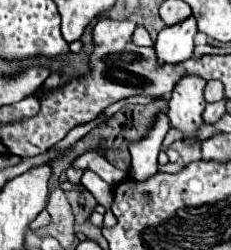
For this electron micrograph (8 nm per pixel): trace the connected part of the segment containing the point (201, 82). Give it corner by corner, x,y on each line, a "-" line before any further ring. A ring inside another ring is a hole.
184,75
168,101
168,119
170,125
186,135
194,135
202,121
202,111
206,107
204,101
204,87
206,79
198,75

